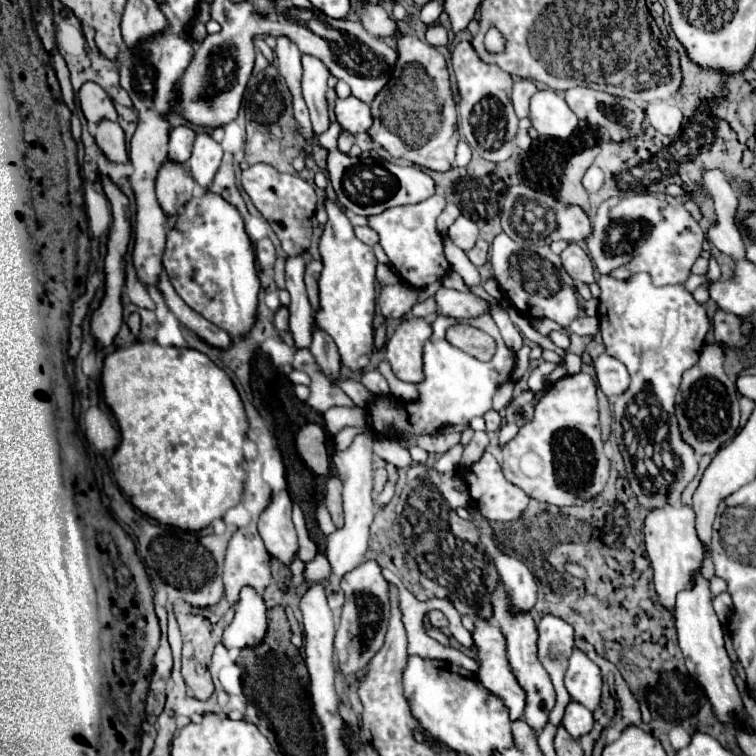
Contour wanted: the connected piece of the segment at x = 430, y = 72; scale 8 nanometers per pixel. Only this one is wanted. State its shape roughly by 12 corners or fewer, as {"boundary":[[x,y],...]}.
{"boundary":[[410,32],[368,136],[446,172],[460,142],[446,60]]}

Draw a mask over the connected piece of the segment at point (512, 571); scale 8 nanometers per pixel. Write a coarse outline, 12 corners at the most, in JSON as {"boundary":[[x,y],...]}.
{"boundary":[[486,544],[514,610],[532,610],[538,590],[524,562]]}

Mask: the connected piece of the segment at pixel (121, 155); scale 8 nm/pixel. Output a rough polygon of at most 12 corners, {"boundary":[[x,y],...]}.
{"boundary":[[102,120],[96,144],[110,162],[128,162],[124,130]]}

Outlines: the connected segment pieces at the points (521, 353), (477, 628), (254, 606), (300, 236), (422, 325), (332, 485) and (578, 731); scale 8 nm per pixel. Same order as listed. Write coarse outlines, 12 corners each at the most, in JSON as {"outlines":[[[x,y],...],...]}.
{"outlines":[[[528,345],[516,352],[512,380],[520,380],[528,368]],[[474,620],[478,680],[524,718],[524,690],[512,674],[506,638]],[[252,586],[224,630],[228,648],[258,646],[266,634],[266,602]],[[270,164],[242,188],[288,256],[310,248],[314,188]],[[404,320],[386,342],[396,378],[420,384],[432,328]],[[326,482],[326,506],[336,528],[344,526],[342,482]],[[578,702],[566,706],[562,726],[578,740],[594,724],[592,712]]]}

